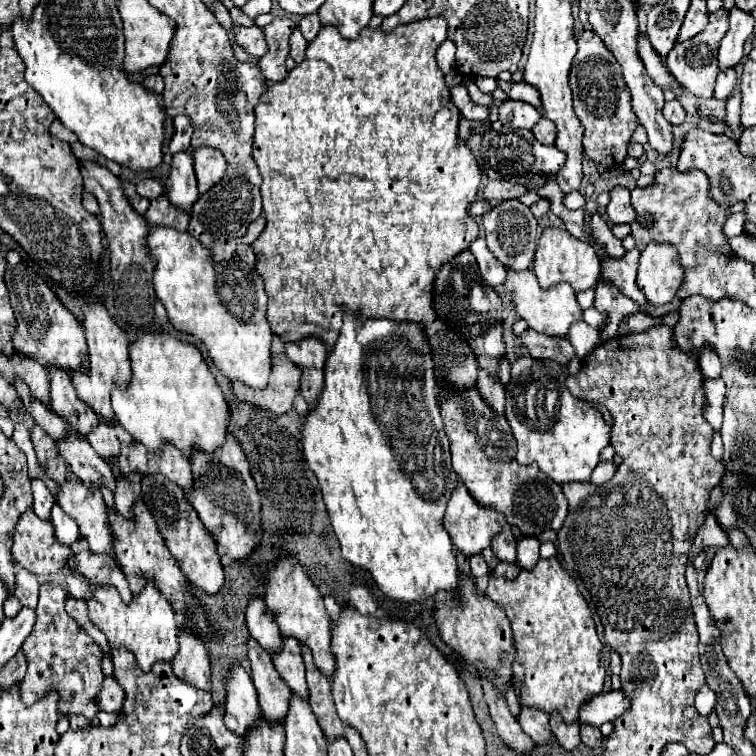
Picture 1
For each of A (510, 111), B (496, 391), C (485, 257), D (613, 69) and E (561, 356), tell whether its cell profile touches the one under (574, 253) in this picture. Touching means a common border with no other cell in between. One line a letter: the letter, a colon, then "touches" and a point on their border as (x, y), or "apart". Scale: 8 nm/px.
A: apart
B: apart
C: apart
D: apart
E: apart

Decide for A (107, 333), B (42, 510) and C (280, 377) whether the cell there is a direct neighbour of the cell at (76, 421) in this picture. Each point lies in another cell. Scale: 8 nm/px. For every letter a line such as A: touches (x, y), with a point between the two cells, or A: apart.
A: touches (82, 399)
B: apart
C: apart

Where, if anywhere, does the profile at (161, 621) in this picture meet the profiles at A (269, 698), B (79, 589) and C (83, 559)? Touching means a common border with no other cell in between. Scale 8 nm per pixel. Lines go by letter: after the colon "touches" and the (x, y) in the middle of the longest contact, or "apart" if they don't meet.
A: apart
B: touches (90, 593)
C: touches (117, 591)

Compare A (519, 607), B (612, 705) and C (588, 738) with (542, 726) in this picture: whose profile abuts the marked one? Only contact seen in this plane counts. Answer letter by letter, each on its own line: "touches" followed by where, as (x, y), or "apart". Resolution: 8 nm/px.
A: touches (537, 709)
B: apart
C: apart

